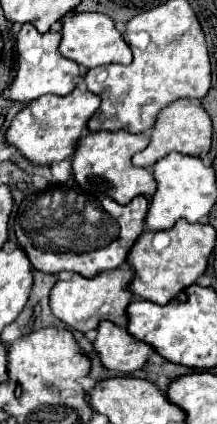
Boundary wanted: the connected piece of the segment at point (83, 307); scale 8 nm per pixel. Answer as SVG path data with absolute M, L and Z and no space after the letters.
M122 265L112 271L104 271L96 277L78 277L72 275L72 279L58 281L50 293L50 307L52 313L68 323L72 329L78 329L82 333L98 329L98 321L114 321L118 327L126 327L126 305L134 301L134 295L130 295L130 281L134 281L134 269L130 265Z

